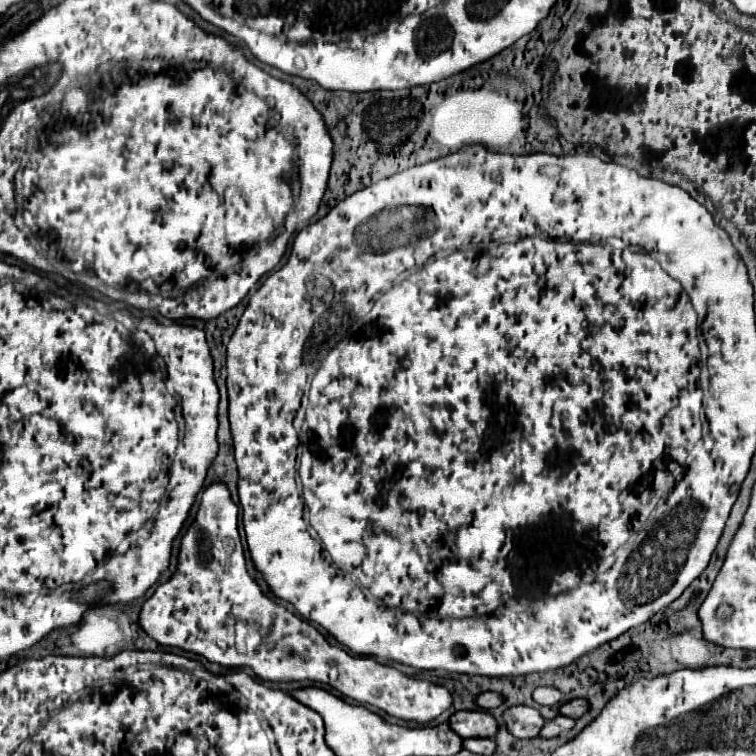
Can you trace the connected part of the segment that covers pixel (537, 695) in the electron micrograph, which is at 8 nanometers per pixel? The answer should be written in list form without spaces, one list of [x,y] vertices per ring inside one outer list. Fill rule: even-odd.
[[[538,687],[538,689],[534,689],[532,699],[538,705],[556,705],[556,703],[562,701],[562,693],[554,687]]]

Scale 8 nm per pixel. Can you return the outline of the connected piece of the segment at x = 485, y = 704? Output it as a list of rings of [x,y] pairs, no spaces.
[[[480,693],[474,701],[480,709],[492,709],[492,707],[498,707],[502,703],[502,697],[498,693]]]

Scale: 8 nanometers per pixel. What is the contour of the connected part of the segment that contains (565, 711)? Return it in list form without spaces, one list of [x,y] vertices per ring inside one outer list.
[[[572,699],[572,701],[566,701],[560,705],[560,715],[564,717],[570,717],[570,719],[578,719],[584,711],[588,711],[588,703],[584,699]]]

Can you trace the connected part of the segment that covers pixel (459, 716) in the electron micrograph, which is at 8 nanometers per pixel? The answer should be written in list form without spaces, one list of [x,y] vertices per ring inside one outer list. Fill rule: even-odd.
[[[456,711],[450,717],[448,725],[462,739],[466,739],[466,737],[492,737],[498,731],[498,723],[486,711]]]

